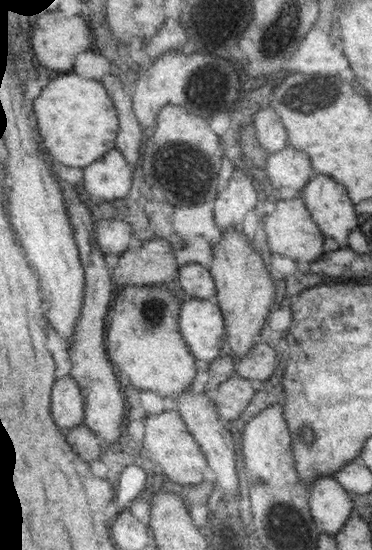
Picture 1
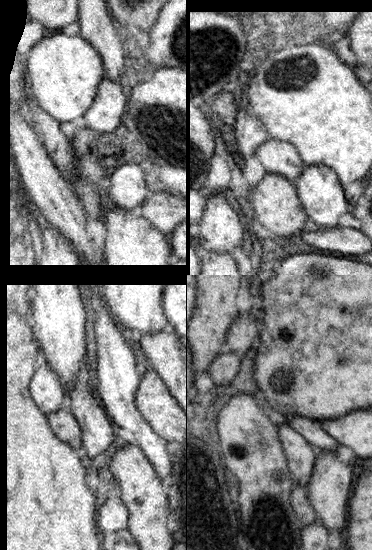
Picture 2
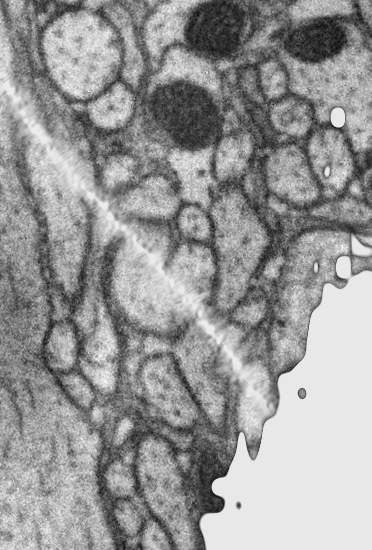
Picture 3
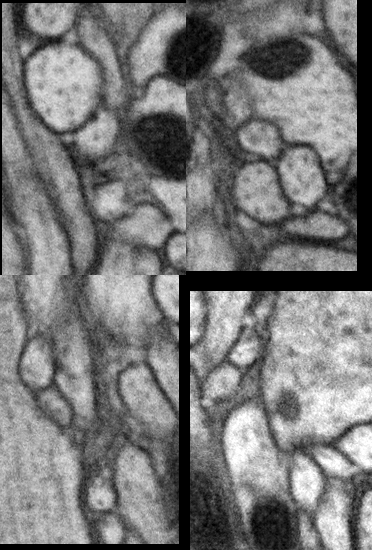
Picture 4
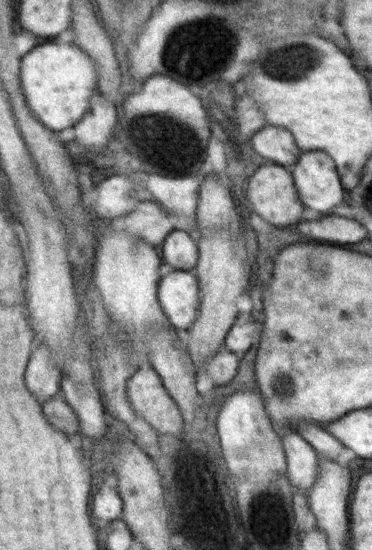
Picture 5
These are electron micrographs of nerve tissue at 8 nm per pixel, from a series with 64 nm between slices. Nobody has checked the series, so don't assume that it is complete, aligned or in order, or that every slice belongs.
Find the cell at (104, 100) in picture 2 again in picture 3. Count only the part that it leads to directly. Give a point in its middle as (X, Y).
(112, 112)

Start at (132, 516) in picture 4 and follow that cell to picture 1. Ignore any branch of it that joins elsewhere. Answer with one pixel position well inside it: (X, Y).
(177, 539)

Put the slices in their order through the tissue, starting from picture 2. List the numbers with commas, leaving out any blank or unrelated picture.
2, 5, 4, 3, 1

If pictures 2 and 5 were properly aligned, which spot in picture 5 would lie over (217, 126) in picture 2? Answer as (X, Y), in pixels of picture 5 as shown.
(213, 114)

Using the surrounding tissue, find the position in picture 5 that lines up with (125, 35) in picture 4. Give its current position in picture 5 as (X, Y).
(123, 32)

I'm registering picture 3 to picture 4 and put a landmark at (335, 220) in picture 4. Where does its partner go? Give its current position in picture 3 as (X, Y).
(364, 203)

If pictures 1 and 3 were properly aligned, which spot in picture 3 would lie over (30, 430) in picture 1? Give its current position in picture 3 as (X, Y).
(24, 369)

